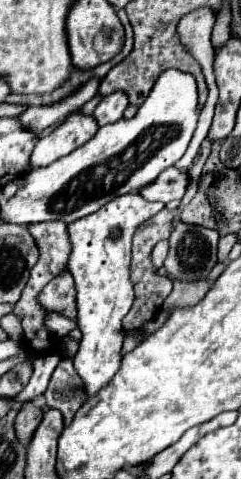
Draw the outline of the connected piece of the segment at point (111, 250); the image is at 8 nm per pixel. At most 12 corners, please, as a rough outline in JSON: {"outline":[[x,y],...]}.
{"outline":[[119,196],[69,226],[83,332],[95,396],[121,368],[131,236],[163,204]]}

